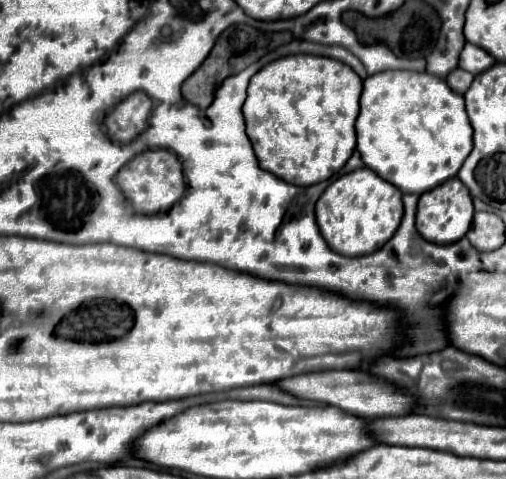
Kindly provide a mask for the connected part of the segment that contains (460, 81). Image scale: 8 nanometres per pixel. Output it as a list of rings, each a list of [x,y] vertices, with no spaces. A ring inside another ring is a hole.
[[[454,69],[448,77],[446,77],[446,83],[450,85],[450,89],[452,91],[456,91],[456,93],[466,93],[468,91],[468,87],[470,87],[470,83],[472,83],[472,79],[474,79],[474,75],[472,73],[468,73],[468,71],[464,71],[464,69]]]

